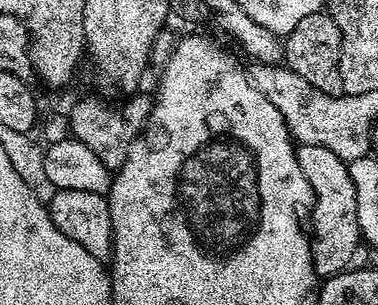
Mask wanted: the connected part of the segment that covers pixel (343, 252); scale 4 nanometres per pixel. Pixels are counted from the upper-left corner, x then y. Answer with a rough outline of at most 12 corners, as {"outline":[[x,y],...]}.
{"outline":[[297,148],[314,190],[310,256],[318,277],[351,266],[360,244],[349,166]]}

